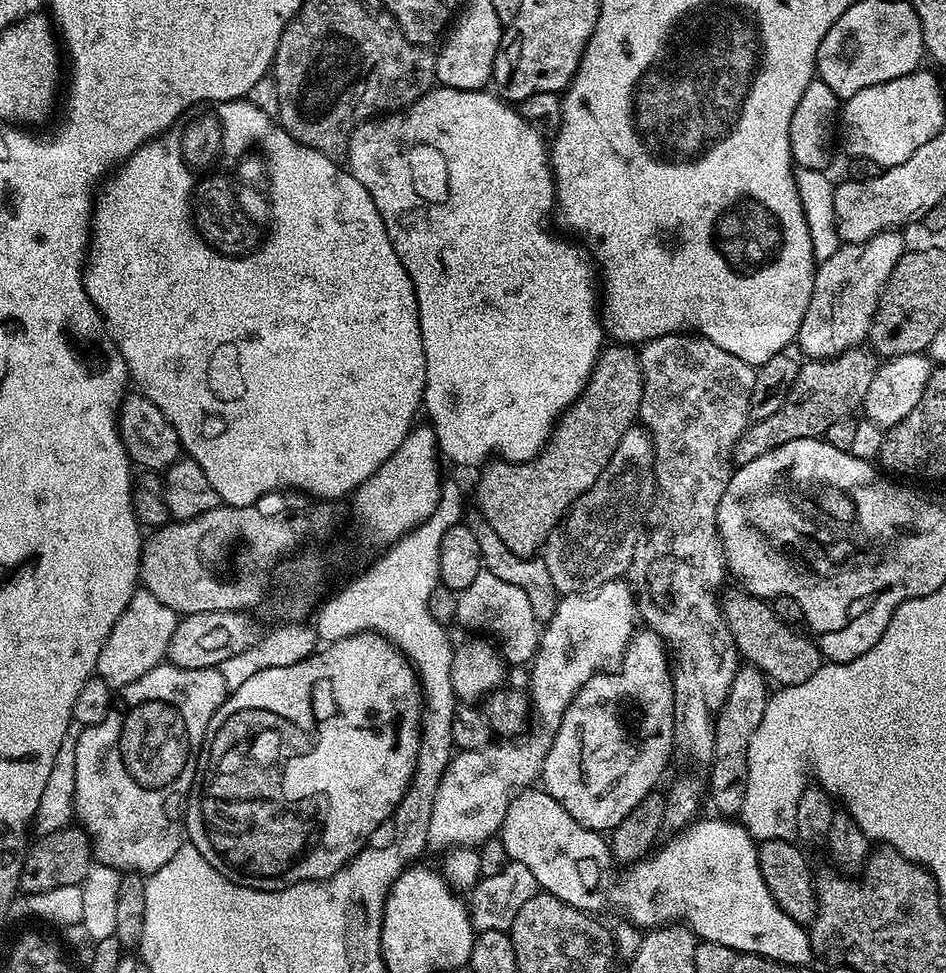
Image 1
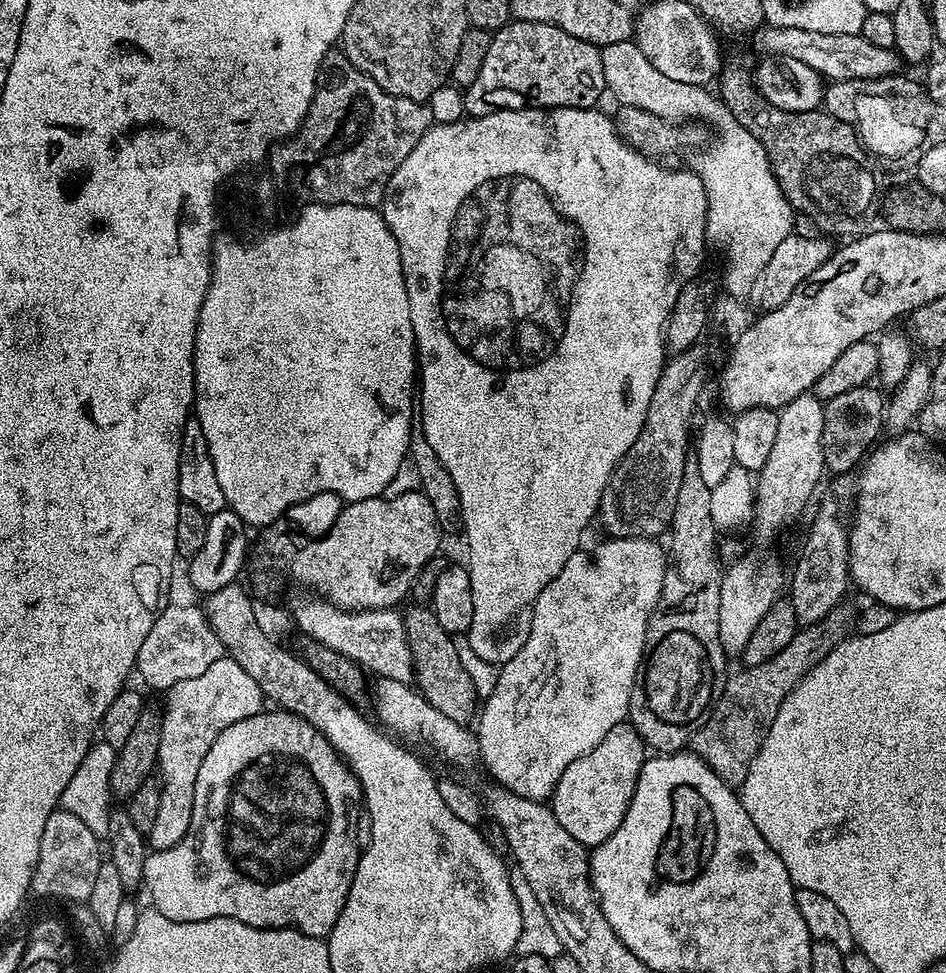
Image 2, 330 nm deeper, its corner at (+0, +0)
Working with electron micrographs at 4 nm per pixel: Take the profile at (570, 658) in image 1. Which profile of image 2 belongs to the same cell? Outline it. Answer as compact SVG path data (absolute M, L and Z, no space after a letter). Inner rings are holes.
M608 538L605 541L605 544L600 544L597 548L590 549L589 552L584 552L585 550L575 552L566 562L566 566L562 566L560 573L548 583L546 590L542 590L542 594L538 594L532 611L530 634L526 638L522 650L518 650L518 654L514 654L514 658L507 660L499 669L500 677L497 678L496 685L493 686L492 693L488 696L488 701L485 704L483 701L478 712L480 725L475 725L474 731L476 740L480 743L479 759L482 764L484 760L489 774L496 779L493 781L499 787L506 789L507 792L518 794L522 798L547 801L556 788L558 778L562 778L566 766L570 766L570 762L574 762L590 750L594 750L594 746L598 746L598 742L602 742L602 738L606 738L606 734L610 734L610 730L614 726L625 723L628 707L634 699L635 692L632 691L635 688L637 691L638 688L638 677L641 675L642 665L646 660L646 645L649 643L648 619L662 594L666 552L663 547L659 548L656 545L659 543L652 538L634 538L633 540Z

